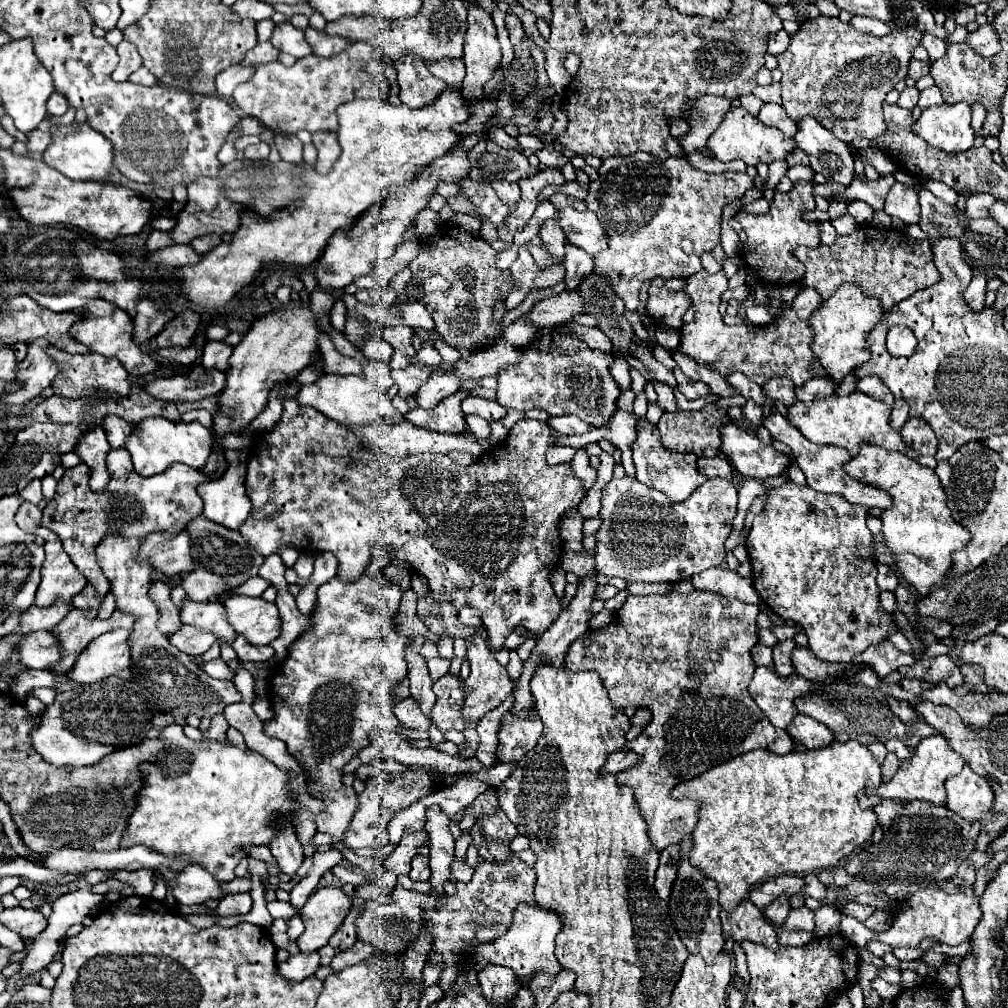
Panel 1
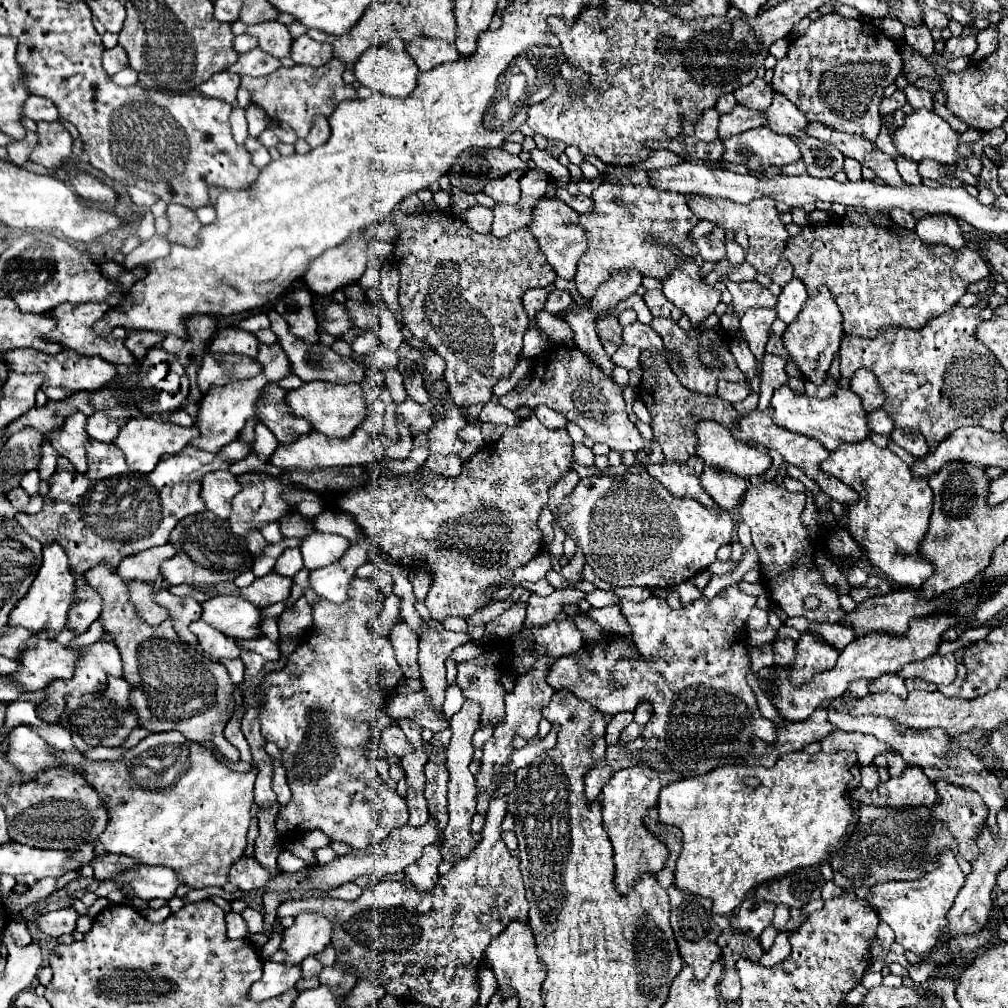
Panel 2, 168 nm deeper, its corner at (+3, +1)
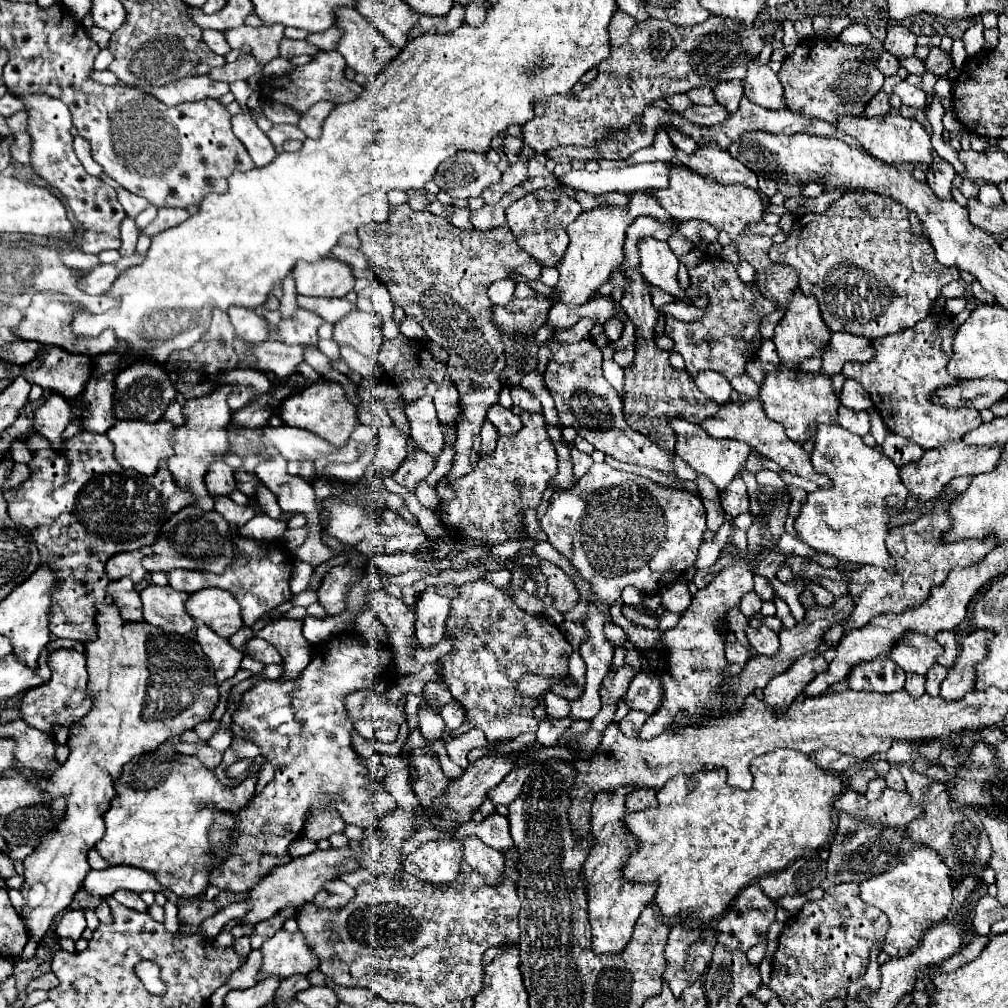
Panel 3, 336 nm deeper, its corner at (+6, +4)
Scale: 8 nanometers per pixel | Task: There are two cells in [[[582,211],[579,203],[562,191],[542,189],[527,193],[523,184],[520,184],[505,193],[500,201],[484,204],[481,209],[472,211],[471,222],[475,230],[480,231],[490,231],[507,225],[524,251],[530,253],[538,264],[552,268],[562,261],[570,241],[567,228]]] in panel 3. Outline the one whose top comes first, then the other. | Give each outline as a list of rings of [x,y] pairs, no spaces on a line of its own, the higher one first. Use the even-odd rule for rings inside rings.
[[[520,184],[505,193],[500,201],[494,204],[484,204],[481,209],[472,211],[471,222],[475,230],[490,231],[490,229],[507,225],[506,208],[513,205],[518,199],[525,197],[526,194],[526,189],[523,188],[523,184]]]
[[[542,189],[527,193],[506,208],[507,227],[514,233],[520,247],[530,253],[538,264],[543,267],[557,267],[562,261],[563,253],[568,249],[570,239],[567,228],[582,211],[579,203],[562,191]]]

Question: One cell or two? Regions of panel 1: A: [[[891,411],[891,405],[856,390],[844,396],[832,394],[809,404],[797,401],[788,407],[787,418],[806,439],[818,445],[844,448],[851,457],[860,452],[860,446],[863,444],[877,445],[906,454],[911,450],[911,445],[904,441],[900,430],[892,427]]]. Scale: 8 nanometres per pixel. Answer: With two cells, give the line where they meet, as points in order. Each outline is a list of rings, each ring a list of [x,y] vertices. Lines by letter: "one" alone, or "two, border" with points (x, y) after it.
A: one

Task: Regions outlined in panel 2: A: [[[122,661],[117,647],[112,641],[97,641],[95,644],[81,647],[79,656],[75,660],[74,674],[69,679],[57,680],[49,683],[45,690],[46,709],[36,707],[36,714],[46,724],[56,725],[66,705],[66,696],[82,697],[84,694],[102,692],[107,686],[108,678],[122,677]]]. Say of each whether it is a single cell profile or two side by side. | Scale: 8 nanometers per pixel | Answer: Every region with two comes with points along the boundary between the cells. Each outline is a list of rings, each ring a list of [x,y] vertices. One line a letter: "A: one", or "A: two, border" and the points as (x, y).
A: one

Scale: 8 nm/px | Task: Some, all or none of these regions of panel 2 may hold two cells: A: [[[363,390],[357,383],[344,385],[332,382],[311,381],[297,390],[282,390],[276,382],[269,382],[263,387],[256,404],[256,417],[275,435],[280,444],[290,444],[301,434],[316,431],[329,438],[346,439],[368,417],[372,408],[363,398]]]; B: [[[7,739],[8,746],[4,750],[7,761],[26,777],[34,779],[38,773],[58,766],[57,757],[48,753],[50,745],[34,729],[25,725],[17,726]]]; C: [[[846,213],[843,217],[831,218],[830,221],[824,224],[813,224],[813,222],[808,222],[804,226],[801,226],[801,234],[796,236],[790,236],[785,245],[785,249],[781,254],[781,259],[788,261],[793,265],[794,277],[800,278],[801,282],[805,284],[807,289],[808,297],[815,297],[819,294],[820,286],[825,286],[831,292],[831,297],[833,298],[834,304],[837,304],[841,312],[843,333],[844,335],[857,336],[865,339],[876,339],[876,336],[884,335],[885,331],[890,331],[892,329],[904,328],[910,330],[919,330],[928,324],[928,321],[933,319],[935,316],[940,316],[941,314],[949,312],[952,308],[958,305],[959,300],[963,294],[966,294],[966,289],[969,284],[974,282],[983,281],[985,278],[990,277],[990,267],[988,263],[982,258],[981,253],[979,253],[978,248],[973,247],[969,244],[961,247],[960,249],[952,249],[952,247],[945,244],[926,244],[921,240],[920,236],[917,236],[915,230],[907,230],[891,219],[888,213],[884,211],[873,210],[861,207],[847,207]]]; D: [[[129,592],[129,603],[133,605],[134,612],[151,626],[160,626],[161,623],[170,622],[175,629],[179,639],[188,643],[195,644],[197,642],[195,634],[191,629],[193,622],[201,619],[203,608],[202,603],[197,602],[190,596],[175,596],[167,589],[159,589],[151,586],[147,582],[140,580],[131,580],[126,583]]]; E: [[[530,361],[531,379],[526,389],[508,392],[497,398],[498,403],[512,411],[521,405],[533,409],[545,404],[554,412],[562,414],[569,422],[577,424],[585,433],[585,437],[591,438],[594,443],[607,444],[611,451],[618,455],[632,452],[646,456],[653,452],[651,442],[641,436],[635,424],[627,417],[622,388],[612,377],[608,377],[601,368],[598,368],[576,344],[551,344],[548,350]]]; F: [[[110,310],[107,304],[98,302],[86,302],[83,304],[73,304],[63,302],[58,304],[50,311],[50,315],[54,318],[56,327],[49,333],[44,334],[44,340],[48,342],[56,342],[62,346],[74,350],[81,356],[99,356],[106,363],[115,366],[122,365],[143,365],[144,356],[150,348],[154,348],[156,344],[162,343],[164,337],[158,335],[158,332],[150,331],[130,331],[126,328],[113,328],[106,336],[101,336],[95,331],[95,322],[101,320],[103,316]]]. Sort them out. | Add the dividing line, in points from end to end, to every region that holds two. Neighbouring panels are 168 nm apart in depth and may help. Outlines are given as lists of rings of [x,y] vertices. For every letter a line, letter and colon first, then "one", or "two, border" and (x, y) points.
A: two, border (287, 392), (285, 401), (288, 409), (294, 415), (303, 418), (312, 430)
B: one
C: one
D: two, border (158, 591), (151, 597), (165, 611), (168, 619)
E: one
F: two, border (129, 332), (124, 340), (124, 345), (132, 355), (135, 363)

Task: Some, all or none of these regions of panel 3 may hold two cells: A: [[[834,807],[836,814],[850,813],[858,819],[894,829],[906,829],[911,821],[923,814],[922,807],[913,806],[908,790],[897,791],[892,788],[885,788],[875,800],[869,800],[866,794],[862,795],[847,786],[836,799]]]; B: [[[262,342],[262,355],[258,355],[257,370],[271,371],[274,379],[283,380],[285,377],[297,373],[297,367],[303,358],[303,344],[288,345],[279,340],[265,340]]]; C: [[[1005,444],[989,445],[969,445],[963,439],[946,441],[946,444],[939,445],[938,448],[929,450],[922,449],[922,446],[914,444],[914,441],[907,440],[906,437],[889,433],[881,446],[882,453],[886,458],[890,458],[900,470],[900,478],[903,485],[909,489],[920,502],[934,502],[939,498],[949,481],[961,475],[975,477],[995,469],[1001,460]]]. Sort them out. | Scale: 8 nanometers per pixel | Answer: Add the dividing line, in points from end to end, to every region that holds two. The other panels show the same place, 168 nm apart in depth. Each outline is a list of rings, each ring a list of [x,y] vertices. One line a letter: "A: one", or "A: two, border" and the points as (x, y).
A: one
B: one
C: two, border (924, 450), (919, 458), (899, 468)

